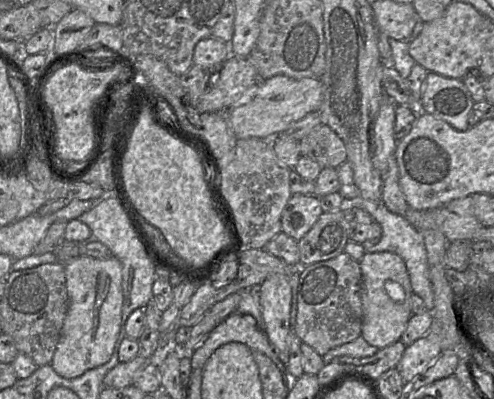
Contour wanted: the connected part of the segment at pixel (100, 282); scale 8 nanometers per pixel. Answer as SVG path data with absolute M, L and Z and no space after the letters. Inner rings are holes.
M79 256L65 263L65 276L68 310L50 365L61 377L73 379L81 376L90 369L107 363L112 356L115 343L119 336L122 319L122 263L114 256L106 259Z

